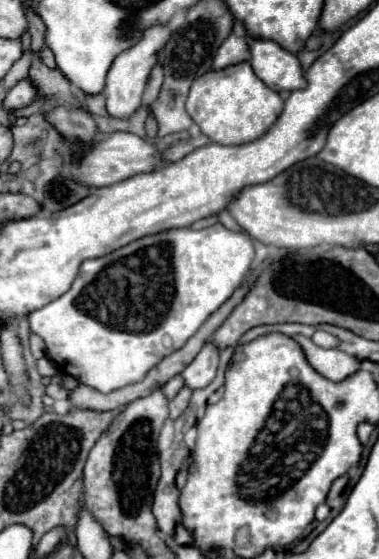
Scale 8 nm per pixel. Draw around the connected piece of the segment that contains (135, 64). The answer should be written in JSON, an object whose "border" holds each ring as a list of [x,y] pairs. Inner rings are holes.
{"border":[[[152,27],[152,31],[144,31],[140,43],[136,43],[136,47],[130,47],[128,51],[124,51],[124,55],[118,55],[106,75],[106,87],[104,87],[104,97],[106,97],[106,109],[110,113],[110,117],[114,119],[130,119],[138,107],[142,105],[142,91],[146,85],[146,79],[150,75],[150,69],[154,67],[154,63],[158,61],[158,49],[164,47],[164,43],[168,41],[170,33],[168,27]]]}

